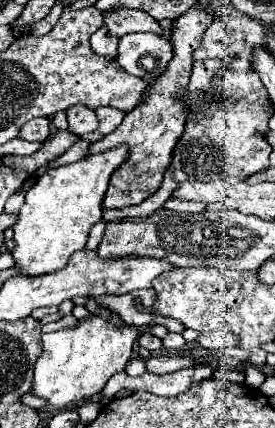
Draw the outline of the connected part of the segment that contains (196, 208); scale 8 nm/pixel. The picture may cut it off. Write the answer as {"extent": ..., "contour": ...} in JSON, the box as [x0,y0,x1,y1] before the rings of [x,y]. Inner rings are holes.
{"extent":[163,198,205,214],"contour":[[[169,198],[163,208],[167,210],[173,210],[173,212],[189,212],[189,214],[195,214],[195,212],[203,212],[205,210],[205,204],[203,202],[191,202],[191,200],[177,200],[177,198]]]}

